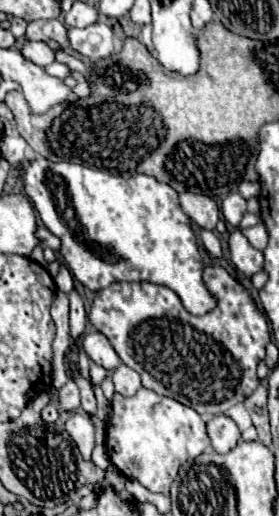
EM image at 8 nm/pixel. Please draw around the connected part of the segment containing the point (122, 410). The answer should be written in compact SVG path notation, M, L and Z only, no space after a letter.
M142 387L136 395L124 397L114 393L112 397L112 415L106 425L106 451L114 467L118 467L128 479L140 481L148 491L170 495L170 485L178 475L178 469L186 461L194 461L200 453L210 447L210 437L206 433L204 419L190 407L178 403L176 399L158 395L152 389Z

